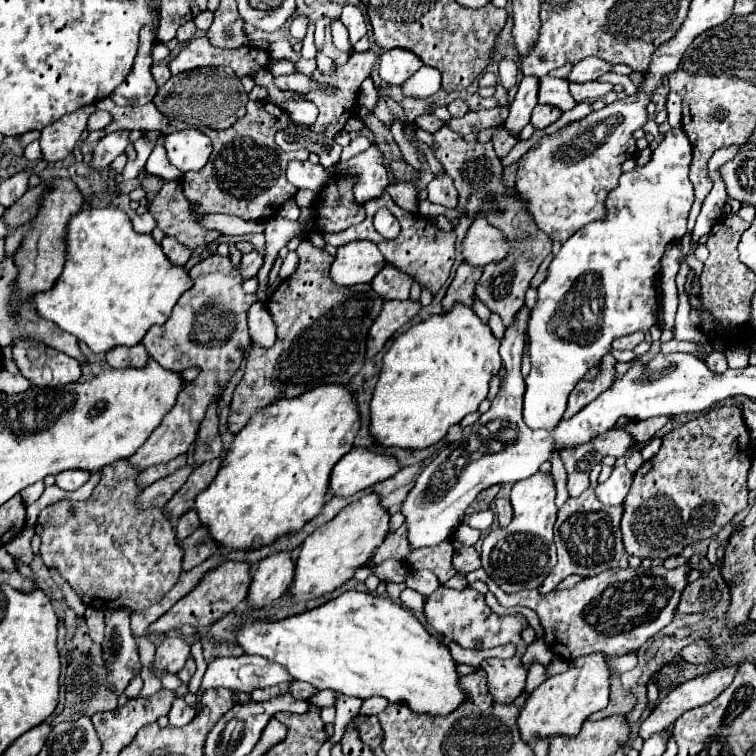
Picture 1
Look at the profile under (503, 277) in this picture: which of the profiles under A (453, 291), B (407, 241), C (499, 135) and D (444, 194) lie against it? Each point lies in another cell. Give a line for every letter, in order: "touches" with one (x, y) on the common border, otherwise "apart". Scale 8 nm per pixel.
A: touches (477, 281)
B: touches (424, 216)
C: touches (494, 150)
D: touches (456, 191)

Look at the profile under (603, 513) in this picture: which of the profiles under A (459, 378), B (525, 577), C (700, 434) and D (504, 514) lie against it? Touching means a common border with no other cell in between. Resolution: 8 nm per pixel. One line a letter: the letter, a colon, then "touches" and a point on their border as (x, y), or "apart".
A: apart
B: touches (555, 549)
C: touches (621, 532)
D: apart

